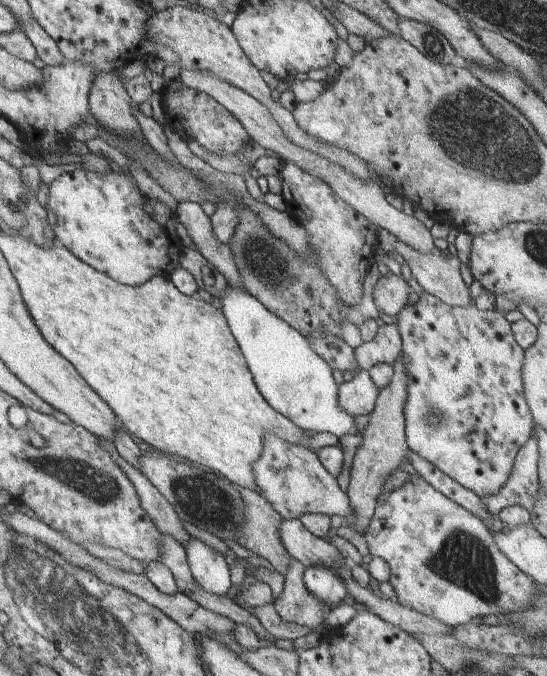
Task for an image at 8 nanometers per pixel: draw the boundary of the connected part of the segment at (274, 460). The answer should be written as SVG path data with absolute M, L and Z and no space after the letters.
M268 434L263 443L261 458L253 464L253 476L259 487L258 494L280 514L282 519L298 519L305 513L339 516L346 522L353 514L346 492L336 484L336 478L320 464L312 449L291 444L278 436Z

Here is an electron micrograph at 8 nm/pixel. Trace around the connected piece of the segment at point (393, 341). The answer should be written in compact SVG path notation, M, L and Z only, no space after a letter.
M384 324L377 336L370 341L364 341L354 349L355 360L360 369L368 372L378 364L394 365L403 352L403 341L397 325Z

